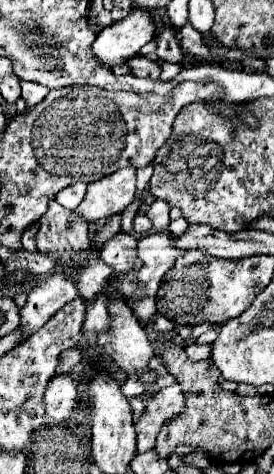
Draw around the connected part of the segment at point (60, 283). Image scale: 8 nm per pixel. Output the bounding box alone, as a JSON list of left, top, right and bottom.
[19,274,77,342]

